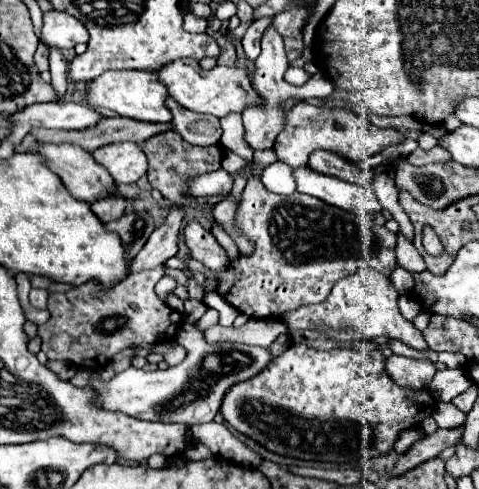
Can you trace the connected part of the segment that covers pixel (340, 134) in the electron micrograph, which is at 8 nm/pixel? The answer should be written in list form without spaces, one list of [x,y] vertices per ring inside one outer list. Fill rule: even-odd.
[[[305,101],[298,102],[295,107],[286,111],[285,129],[291,129],[293,133],[279,133],[273,147],[275,147],[278,161],[283,161],[291,167],[307,165],[309,153],[313,149],[327,149],[327,151],[333,151],[333,153],[345,157],[345,159],[363,157],[363,161],[365,161],[365,159],[381,153],[383,149],[405,141],[405,135],[401,131],[375,127],[365,117],[361,117],[353,111],[313,107]],[[349,147],[355,147],[355,149],[349,149]]]

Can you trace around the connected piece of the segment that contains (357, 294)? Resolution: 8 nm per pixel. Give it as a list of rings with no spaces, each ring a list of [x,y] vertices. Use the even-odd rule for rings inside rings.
[[[361,267],[357,273],[339,279],[333,285],[331,295],[323,303],[301,305],[293,311],[283,313],[279,321],[287,325],[287,329],[323,329],[323,327],[333,329],[333,331],[353,329],[363,339],[389,337],[389,339],[399,339],[413,349],[427,349],[427,343],[423,341],[421,331],[417,331],[415,325],[409,323],[399,313],[397,299],[399,299],[399,291],[387,277],[383,277],[381,271],[371,269],[371,267]]]

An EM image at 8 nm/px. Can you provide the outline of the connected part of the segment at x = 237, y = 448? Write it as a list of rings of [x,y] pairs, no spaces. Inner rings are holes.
[[[217,421],[201,423],[201,425],[193,425],[191,431],[195,441],[209,447],[213,455],[223,457],[225,461],[233,461],[247,467],[257,467],[261,463],[261,457],[249,447],[245,447],[223,423]]]

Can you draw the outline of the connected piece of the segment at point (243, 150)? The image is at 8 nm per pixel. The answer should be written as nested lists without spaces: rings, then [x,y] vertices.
[[[231,113],[229,117],[225,115],[221,119],[221,129],[223,129],[223,137],[221,137],[221,145],[227,147],[229,151],[241,155],[243,159],[251,161],[253,159],[253,149],[249,147],[249,143],[245,141],[245,127],[243,127],[243,119],[241,113]]]

